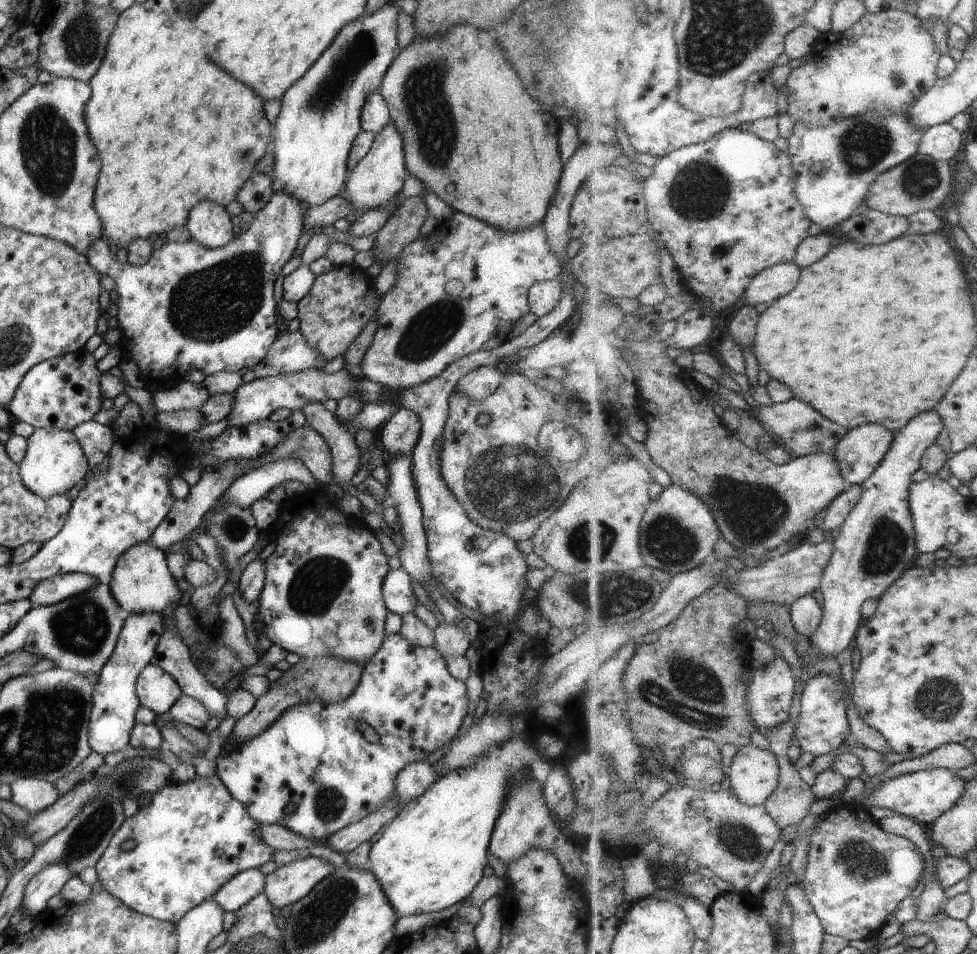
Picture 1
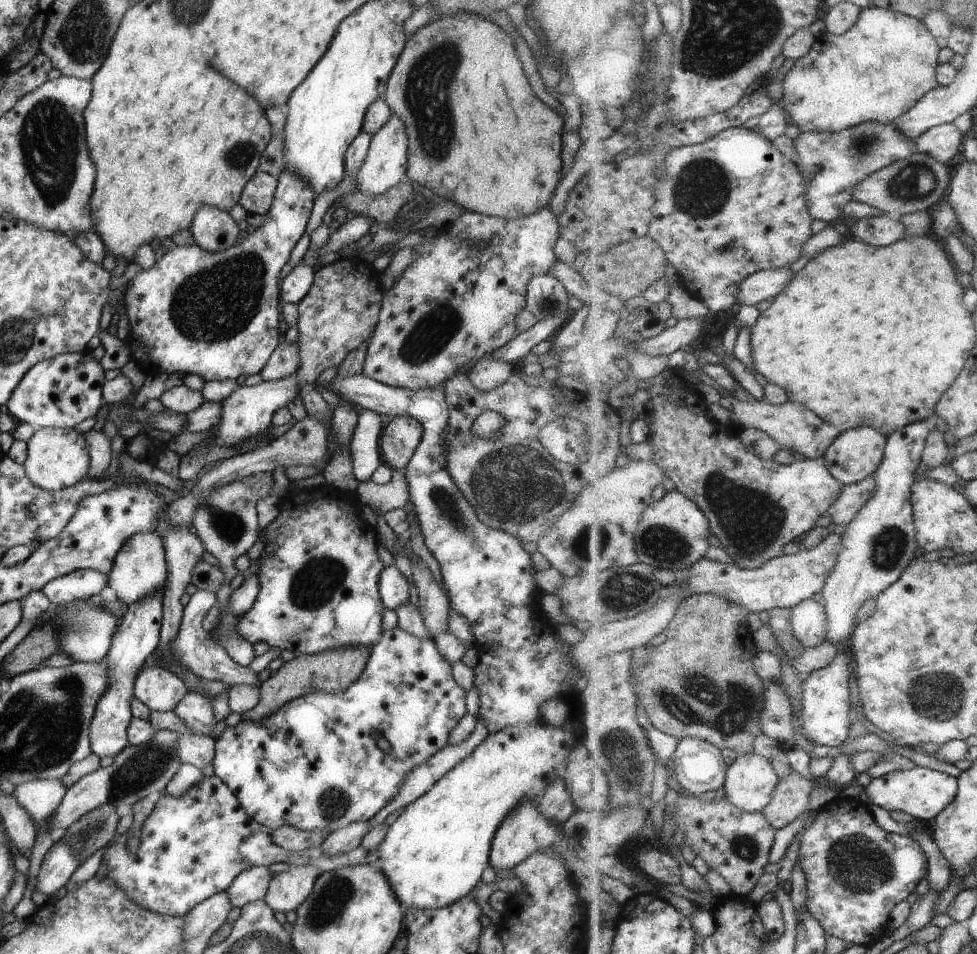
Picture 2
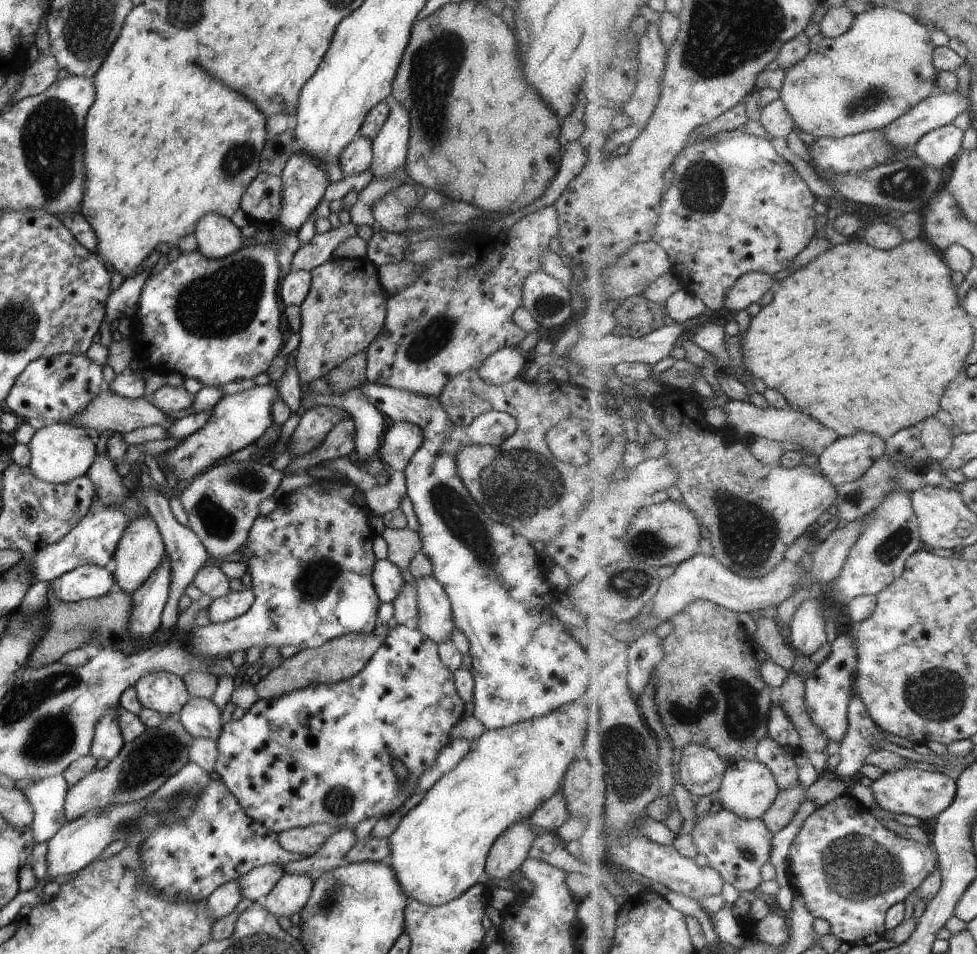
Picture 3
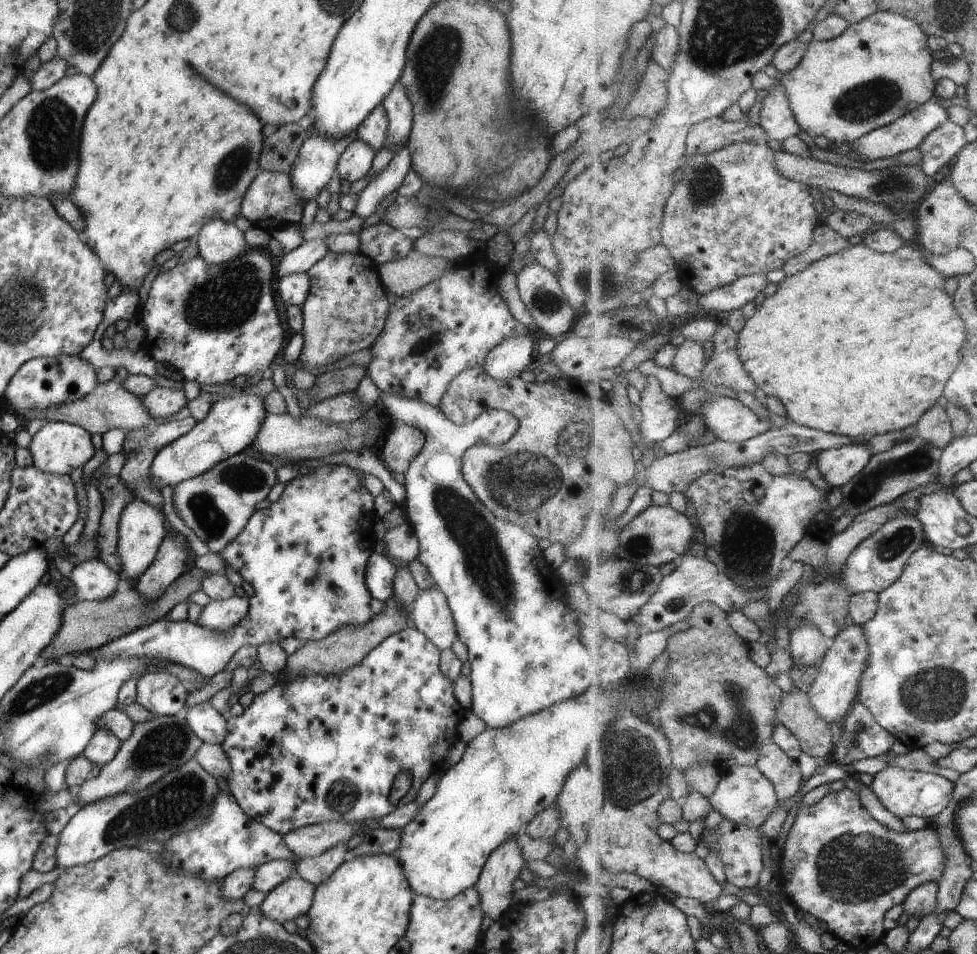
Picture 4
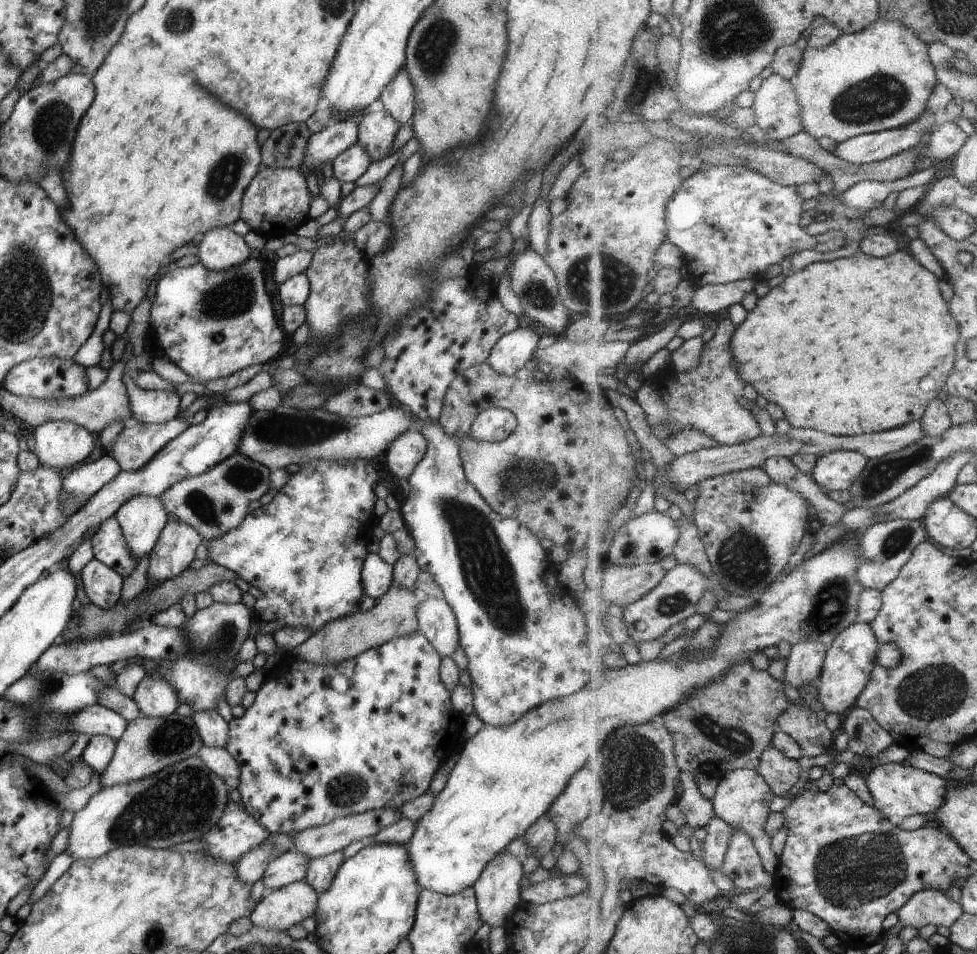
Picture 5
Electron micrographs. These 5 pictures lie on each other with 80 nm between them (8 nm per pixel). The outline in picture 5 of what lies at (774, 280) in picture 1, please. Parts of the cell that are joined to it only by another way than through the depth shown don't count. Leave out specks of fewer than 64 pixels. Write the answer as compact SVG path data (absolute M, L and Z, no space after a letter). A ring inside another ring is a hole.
M747 279L724 285L701 285L694 291L691 305L699 315L707 318L709 314L719 314L739 304L745 294L753 292L757 279Z

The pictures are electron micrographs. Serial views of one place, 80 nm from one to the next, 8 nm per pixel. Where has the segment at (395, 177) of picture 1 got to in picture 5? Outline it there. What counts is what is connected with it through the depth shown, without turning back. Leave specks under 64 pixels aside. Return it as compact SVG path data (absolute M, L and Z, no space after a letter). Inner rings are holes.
M405 67L386 84L379 93L384 109L398 122L398 126L411 122L414 111L414 90Z

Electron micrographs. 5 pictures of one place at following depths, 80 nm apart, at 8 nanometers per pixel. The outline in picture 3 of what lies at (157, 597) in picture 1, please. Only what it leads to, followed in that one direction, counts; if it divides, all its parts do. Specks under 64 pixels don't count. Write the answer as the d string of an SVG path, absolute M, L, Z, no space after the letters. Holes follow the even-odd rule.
M141 515L128 520L112 554L116 564L112 572L114 582L122 591L131 595L135 588L146 581L150 572L154 571L165 552L163 539L151 515Z

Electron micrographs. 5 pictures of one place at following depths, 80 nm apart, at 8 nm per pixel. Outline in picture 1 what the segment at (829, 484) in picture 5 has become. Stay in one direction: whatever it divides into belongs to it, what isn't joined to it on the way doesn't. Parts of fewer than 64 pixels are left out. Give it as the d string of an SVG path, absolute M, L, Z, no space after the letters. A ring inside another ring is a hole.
M878 424L849 429L833 450L841 476L849 486L863 485L884 462L895 434Z

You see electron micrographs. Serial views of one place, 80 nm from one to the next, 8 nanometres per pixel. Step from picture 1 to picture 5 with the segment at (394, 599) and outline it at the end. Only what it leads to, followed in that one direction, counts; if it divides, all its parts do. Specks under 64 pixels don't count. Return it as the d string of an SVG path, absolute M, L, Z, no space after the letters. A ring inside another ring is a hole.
M369 553L362 562L360 577L363 594L376 599L392 583L392 566L383 562L377 553Z

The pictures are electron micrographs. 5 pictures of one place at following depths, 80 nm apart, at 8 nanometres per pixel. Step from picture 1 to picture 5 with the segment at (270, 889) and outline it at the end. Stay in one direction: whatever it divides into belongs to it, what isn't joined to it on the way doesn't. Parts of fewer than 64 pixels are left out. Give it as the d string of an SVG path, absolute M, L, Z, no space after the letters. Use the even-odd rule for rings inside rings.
M305 880L266 891L249 913L252 925L268 931L283 931L312 916L318 894Z

